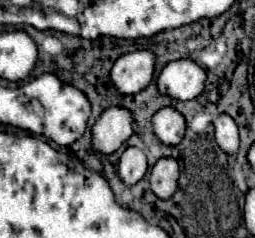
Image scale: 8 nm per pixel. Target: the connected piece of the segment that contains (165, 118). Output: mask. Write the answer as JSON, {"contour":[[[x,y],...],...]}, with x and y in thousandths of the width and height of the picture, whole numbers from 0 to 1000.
{"contour":[[[627,454],[596,496],[604,563],[659,613],[706,605],[729,555],[722,487],[690,454]]]}

